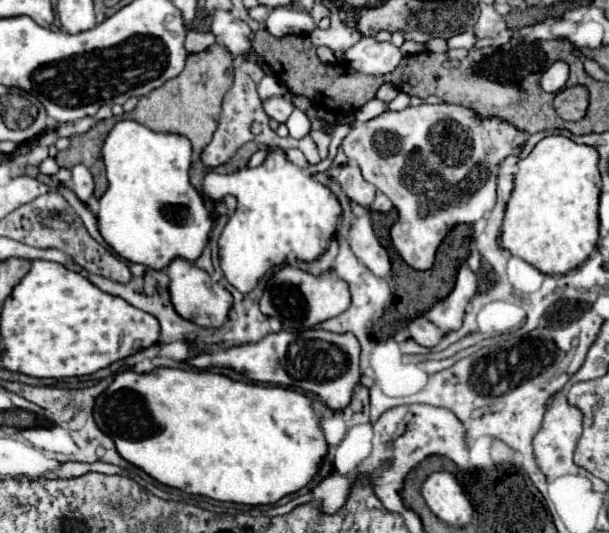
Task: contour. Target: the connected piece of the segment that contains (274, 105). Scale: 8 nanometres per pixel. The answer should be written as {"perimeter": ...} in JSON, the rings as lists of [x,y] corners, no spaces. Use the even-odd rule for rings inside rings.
{"perimeter":[[[272,97],[272,99],[264,101],[262,105],[264,105],[264,111],[270,117],[274,117],[278,123],[286,123],[288,117],[290,117],[290,113],[294,111],[294,105],[290,101],[286,101],[284,97]]]}

